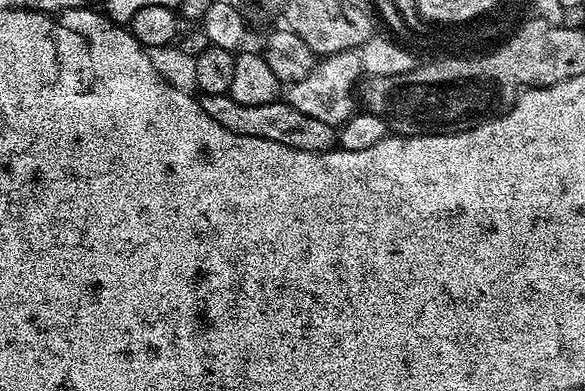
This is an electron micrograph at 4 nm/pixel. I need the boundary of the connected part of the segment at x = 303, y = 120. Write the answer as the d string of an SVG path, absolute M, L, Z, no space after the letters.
M230 95L204 96L200 105L202 110L206 110L206 114L210 114L210 118L214 118L214 122L218 122L218 126L226 126L226 130L237 132L239 136L257 136L311 152L329 151L337 143L337 129L333 125L318 122L318 118L302 114L302 110L294 110L294 106L283 99L270 102L266 106L242 106L242 102L234 102Z

